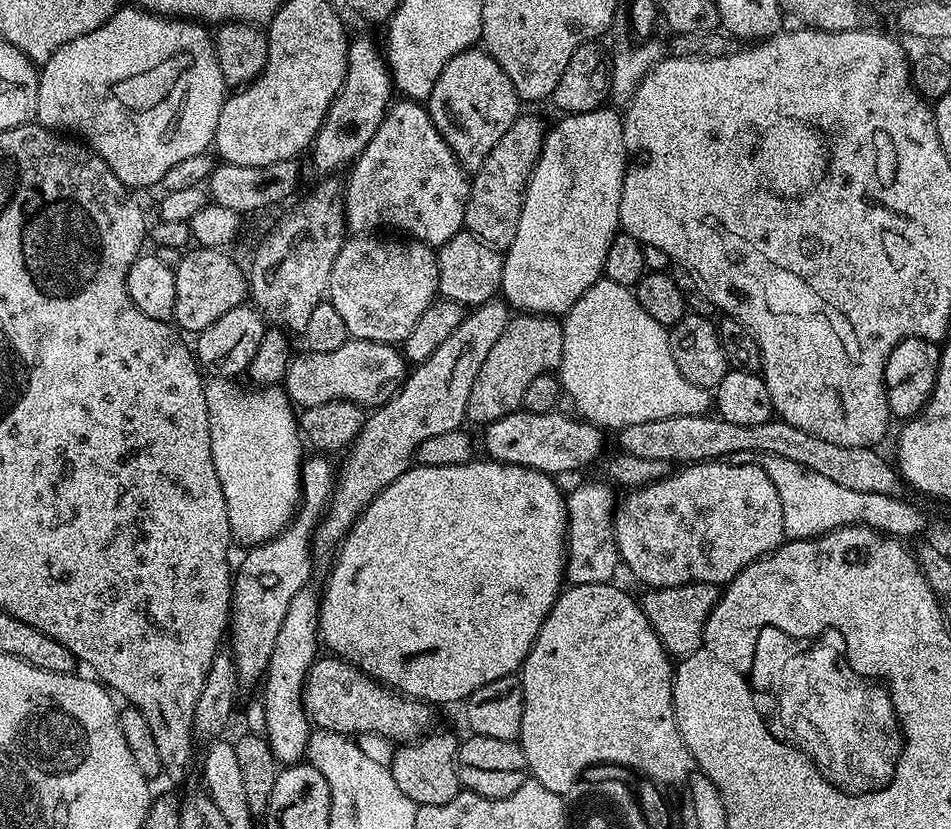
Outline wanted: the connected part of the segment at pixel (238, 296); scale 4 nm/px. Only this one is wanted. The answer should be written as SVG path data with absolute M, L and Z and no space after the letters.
M193 247L181 255L174 265L176 273L176 301L174 302L174 324L181 333L199 334L204 328L218 322L227 311L243 305L250 296L250 280L228 257L227 251L219 248Z

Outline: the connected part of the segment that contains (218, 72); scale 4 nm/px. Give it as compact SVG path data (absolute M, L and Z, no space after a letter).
M135 6L117 7L116 13L106 23L98 26L98 30L90 30L90 34L82 34L82 38L74 38L74 42L66 42L39 69L40 80L35 85L36 114L35 123L44 128L50 128L57 134L71 134L87 144L92 151L97 152L114 170L114 174L130 190L136 188L152 188L159 185L166 178L166 172L183 162L186 158L207 153L213 147L216 131L218 130L218 114L222 114L222 106L226 99L226 85L222 78L222 70L218 66L216 45L211 31L207 32L203 23L187 18L173 18L161 16Z

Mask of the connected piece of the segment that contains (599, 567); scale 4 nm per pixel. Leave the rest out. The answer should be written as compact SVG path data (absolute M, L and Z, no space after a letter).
M605 481L588 482L580 485L572 494L565 495L566 530L565 530L565 579L569 585L598 585L615 579L615 572L621 565L620 551L617 550L616 536L613 534L615 506L615 489Z

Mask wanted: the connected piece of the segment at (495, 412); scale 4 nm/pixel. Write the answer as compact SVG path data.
M516 314L509 319L502 338L490 346L478 378L470 389L467 419L479 426L487 426L511 412L521 411L526 394L526 386L534 382L543 372L555 373L562 358L563 323L554 316L539 314Z

